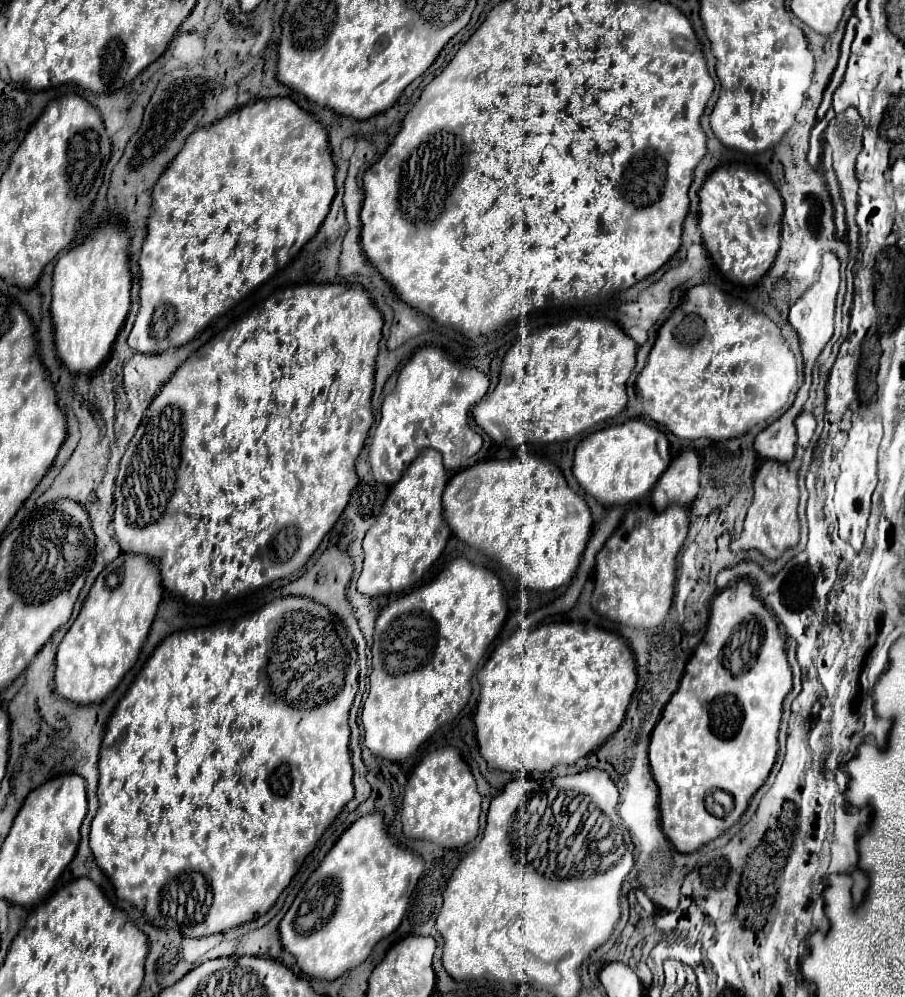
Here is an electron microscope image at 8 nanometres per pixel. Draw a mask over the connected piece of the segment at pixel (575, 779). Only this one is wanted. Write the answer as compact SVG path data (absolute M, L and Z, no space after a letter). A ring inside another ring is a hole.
M587 769L577 775L559 777L553 781L557 789L569 789L581 795L587 795L593 805L617 805L619 793L615 783L603 769Z

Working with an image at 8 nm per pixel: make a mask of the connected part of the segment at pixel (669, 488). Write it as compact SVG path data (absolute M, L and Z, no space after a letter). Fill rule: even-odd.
M693 449L683 451L671 461L663 477L659 477L653 489L653 507L663 511L667 503L691 505L699 493L699 457Z

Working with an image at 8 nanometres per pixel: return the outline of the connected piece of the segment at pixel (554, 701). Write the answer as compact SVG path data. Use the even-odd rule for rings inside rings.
M551 623L551 625L541 625L537 629L521 629L511 639L503 641L493 651L493 655L485 663L485 667L479 671L477 679L481 683L481 697L479 697L477 713L475 713L475 737L479 743L481 755L489 763L489 769L499 767L501 771L525 771L525 773L539 771L541 773L541 771L553 769L555 765L575 765L581 757L599 749L599 745L603 745L603 741L607 741L611 737L611 733L615 733L615 729L619 729L619 725L623 723L627 705L631 701L631 693L635 691L637 673L635 673L635 657L629 649L629 643L625 639L621 639L619 635L599 629L595 625L589 625L589 623Z

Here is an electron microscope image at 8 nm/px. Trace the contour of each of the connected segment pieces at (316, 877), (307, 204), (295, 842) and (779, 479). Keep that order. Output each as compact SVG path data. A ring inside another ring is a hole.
M381 811L363 815L339 837L339 841L331 847L321 865L297 893L293 905L279 925L283 947L297 959L303 973L327 981L341 977L347 969L361 965L371 955L373 947L399 927L409 907L409 895L413 893L423 867L425 859L421 855L395 845L385 829Z
M273 97L273 99L259 99L253 105L245 105L221 121L213 123L211 127L197 129L189 139L187 145L177 153L175 161L165 169L163 177L155 183L153 189L153 207L147 221L147 237L141 247L139 255L139 267L141 267L141 293L139 293L139 313L135 319L135 325L131 329L131 335L127 339L129 347L139 353L163 353L171 347L181 347L189 343L197 333L201 333L211 319L217 315L223 315L227 309L231 309L235 303L239 303L251 289L267 281L275 271L283 269L299 251L301 247L317 233L319 225L329 213L329 205L335 197L335 181L333 181L333 165L327 169L327 157L323 157L323 149L329 149L327 131L321 123L307 111L303 111L297 103L293 103L289 97Z
M285 597L275 599L253 614L236 621L229 619L214 624L167 635L153 651L125 697L119 701L103 735L97 789L99 811L91 823L91 851L101 871L115 885L117 897L143 911L151 925L161 929L177 929L185 937L221 933L265 915L275 905L283 889L291 883L305 857L315 849L323 831L353 799L353 767L349 757L347 719L355 693L359 689L359 661L353 643L349 641L347 631L341 627L341 623L331 617L331 613L323 605L317 605L307 597ZM299 653L303 653L303 659L309 659L309 655L313 659L307 663L303 659L297 659L301 665L293 667L291 661L299 657Z
M803 411L797 417L795 427L797 427L797 435L799 435L795 457L787 463L767 459L767 461L761 461L761 465L757 469L757 475L755 475L755 481L753 481L755 495L753 495L753 501L747 509L747 517L743 521L743 533L739 535L739 539L731 541L731 545L729 545L729 549L733 553L747 551L747 549L757 549L765 557L775 561L775 559L781 557L781 553L787 547L793 547L799 541L799 529L801 529L801 523L799 523L799 517L797 517L799 467L801 467L801 457L803 457L813 433L815 433L815 417L811 413Z

